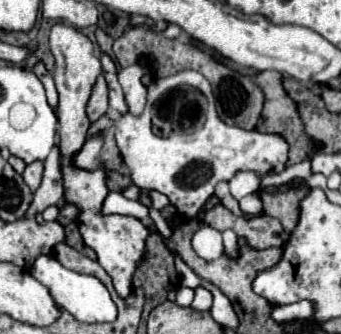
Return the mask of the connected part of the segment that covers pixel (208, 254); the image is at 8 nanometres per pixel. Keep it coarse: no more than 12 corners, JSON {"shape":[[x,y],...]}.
{"shape":[[197,229],[191,243],[201,259],[223,255],[222,234]]}

